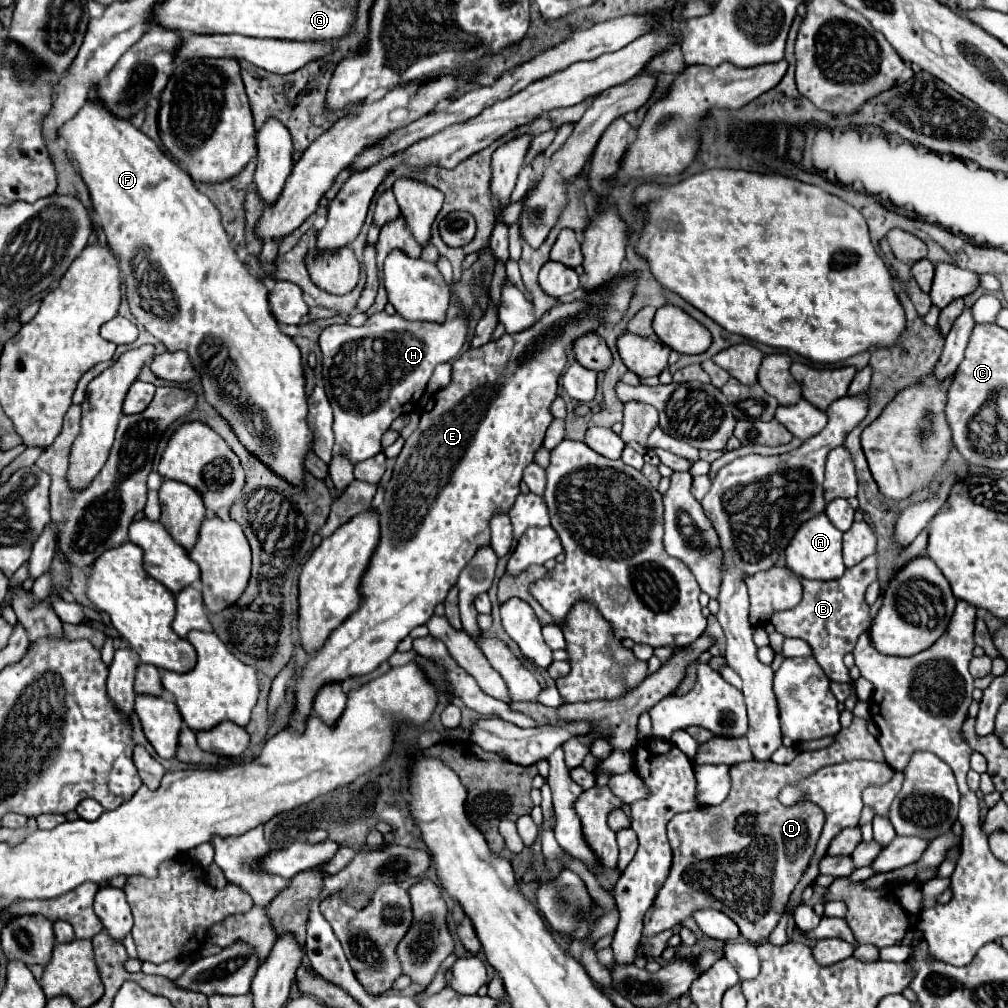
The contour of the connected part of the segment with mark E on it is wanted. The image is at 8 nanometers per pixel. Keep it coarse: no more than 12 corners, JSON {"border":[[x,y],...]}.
{"border":[[633,277],[467,349],[379,509],[361,605],[305,663],[367,675],[489,545],[543,445],[567,349]]}

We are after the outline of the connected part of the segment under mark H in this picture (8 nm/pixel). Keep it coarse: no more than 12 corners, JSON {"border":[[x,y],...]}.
{"border":[[451,303],[441,325],[381,311],[327,327],[333,455],[381,453],[433,369],[467,343]]}

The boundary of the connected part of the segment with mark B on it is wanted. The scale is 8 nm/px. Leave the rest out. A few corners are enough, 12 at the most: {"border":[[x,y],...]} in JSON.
{"border":[[875,555],[835,581],[799,579],[801,603],[773,613],[783,637],[807,641],[831,681],[871,627],[865,589]]}

